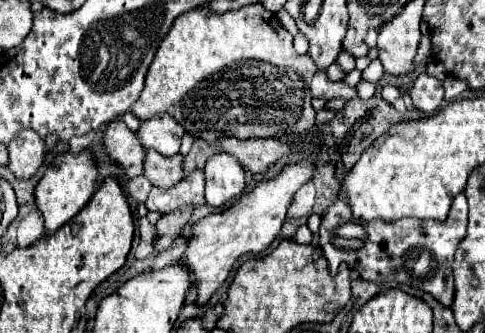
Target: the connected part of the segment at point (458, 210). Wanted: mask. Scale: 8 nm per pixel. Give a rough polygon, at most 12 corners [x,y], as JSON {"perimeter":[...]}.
{"perimeter":[[468,201],[446,221],[366,221],[360,247],[336,235],[350,205],[332,203],[320,247],[336,271],[398,281],[450,307],[452,259]]}

